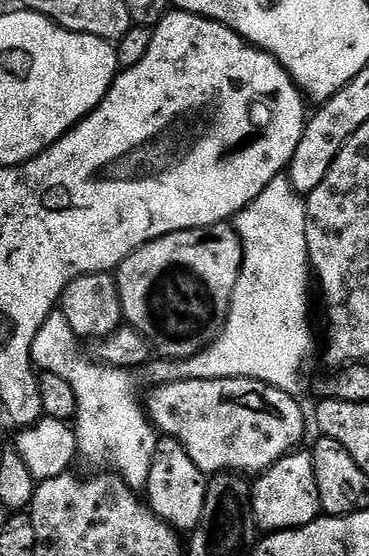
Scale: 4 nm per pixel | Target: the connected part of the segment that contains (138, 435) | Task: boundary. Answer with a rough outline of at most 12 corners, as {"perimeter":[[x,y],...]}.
{"perimeter":[[63,310],[33,343],[35,366],[96,413],[127,484],[149,482],[160,435],[133,372],[90,363]]}

